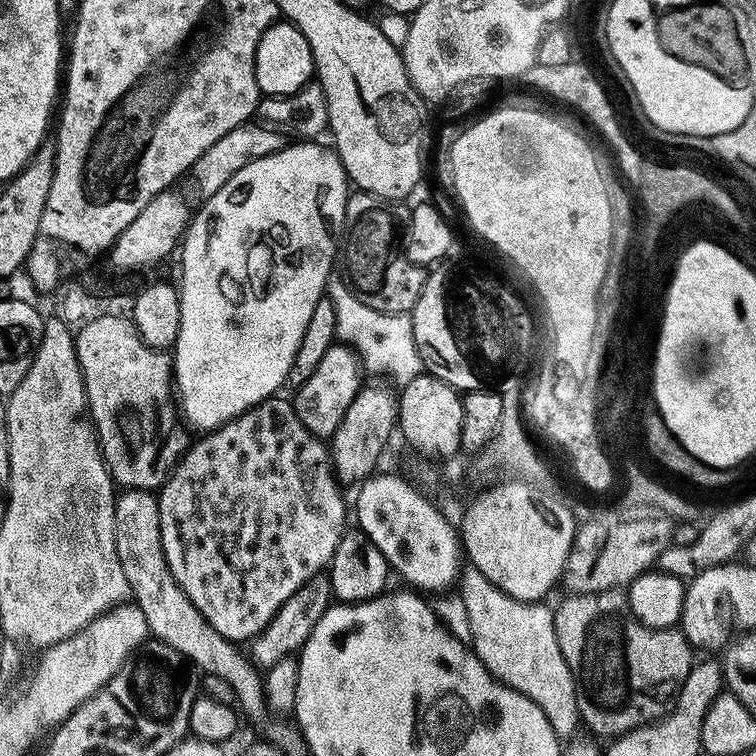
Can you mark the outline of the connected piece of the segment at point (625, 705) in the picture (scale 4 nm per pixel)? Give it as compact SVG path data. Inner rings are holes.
M620 590L568 594L564 598L554 608L556 634L558 646L576 684L577 710L583 727L597 732L592 733L597 737L615 738L643 724L655 724L667 716L694 663L694 649L683 632L671 628L648 628L640 623L639 618L628 609L627 595Z

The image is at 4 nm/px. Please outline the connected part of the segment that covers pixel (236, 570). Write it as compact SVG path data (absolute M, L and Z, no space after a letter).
M280 394L270 396L233 420L226 421L220 428L201 435L201 440L197 444L195 441L181 456L167 482L158 490L158 522L162 526L162 554L166 554L166 566L170 566L170 574L174 574L174 582L178 582L186 598L198 606L197 615L206 618L222 638L233 642L248 642L259 635L296 590L331 565L334 550L338 550L338 542L346 531L344 523L350 520L350 508L344 505L344 496L340 493L342 485L336 478L336 469L332 467L329 445L302 424L295 413L293 401L282 397Z

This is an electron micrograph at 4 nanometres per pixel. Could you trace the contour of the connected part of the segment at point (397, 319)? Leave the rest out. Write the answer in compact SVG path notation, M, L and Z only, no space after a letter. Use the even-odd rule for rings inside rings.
M336 274L328 278L326 295L334 302L334 315L338 318L336 339L355 349L365 373L373 372L376 375L373 377L387 378L396 386L403 386L421 375L422 365L418 346L414 342L411 315L370 310L370 306L358 302L355 294L348 289L348 283Z

